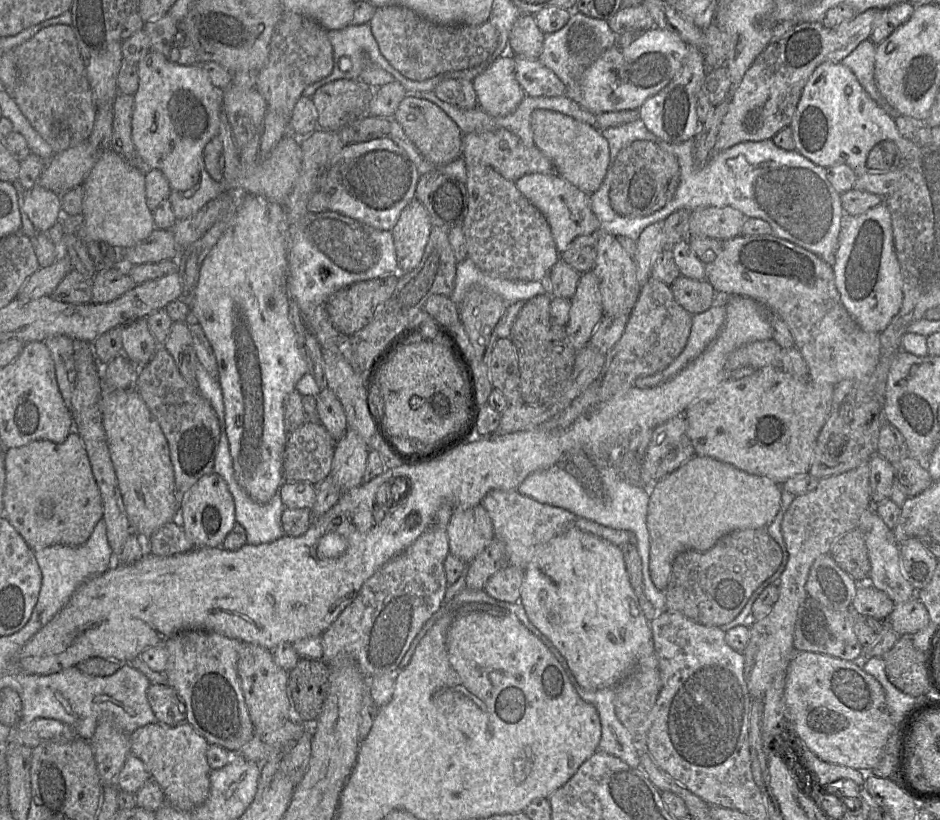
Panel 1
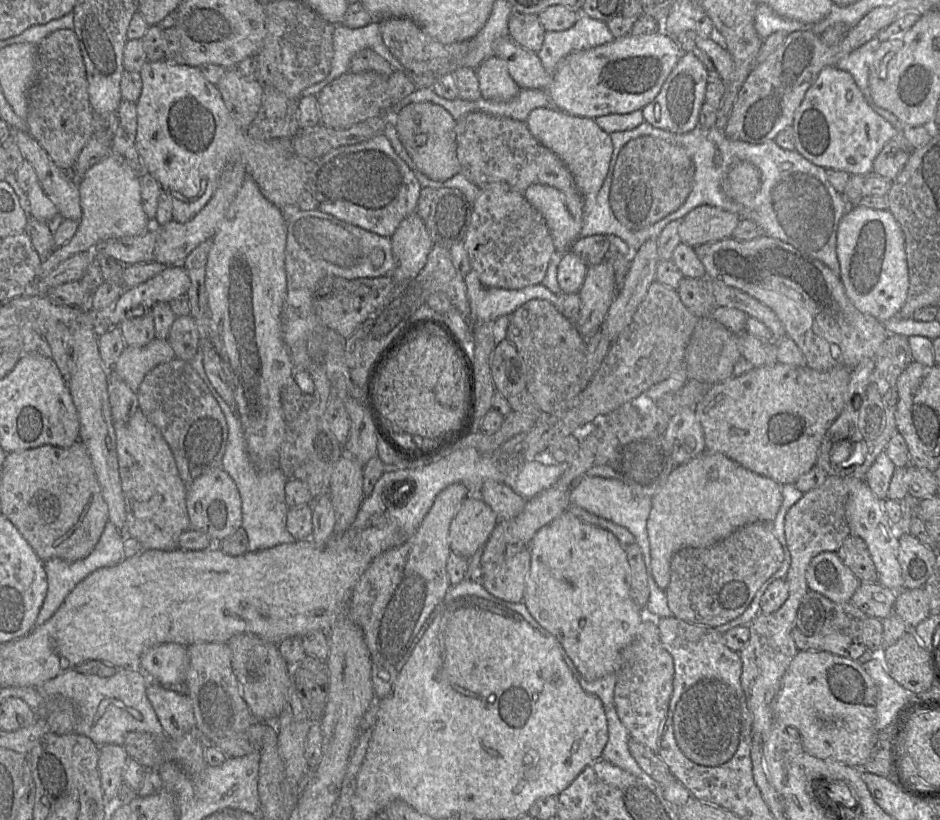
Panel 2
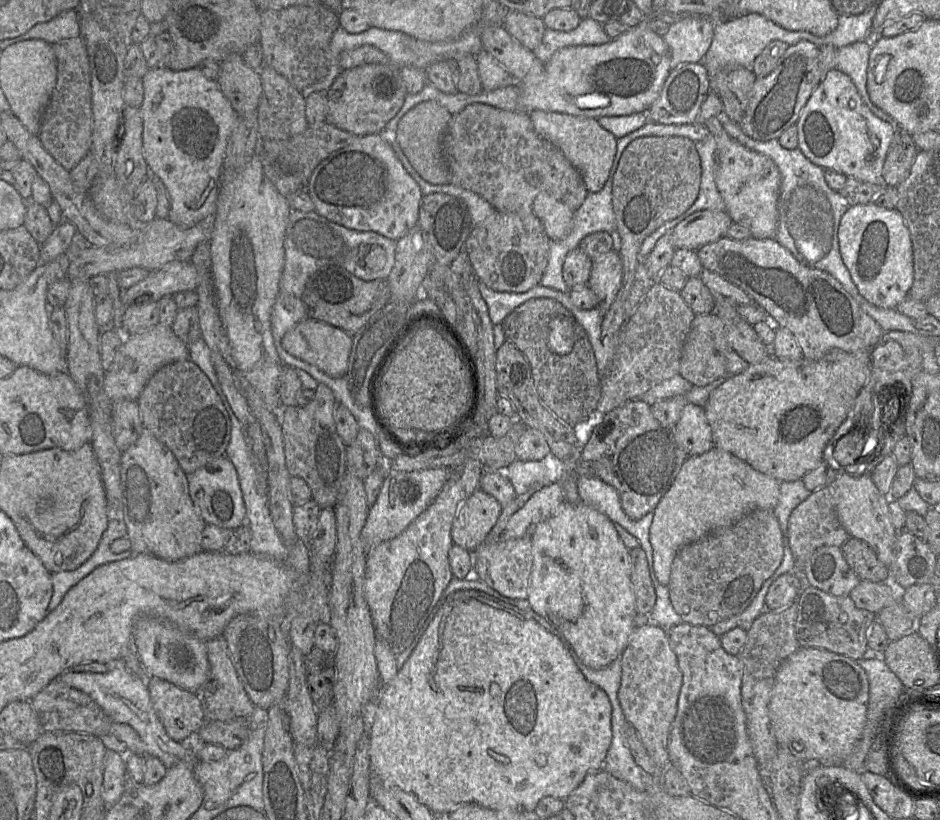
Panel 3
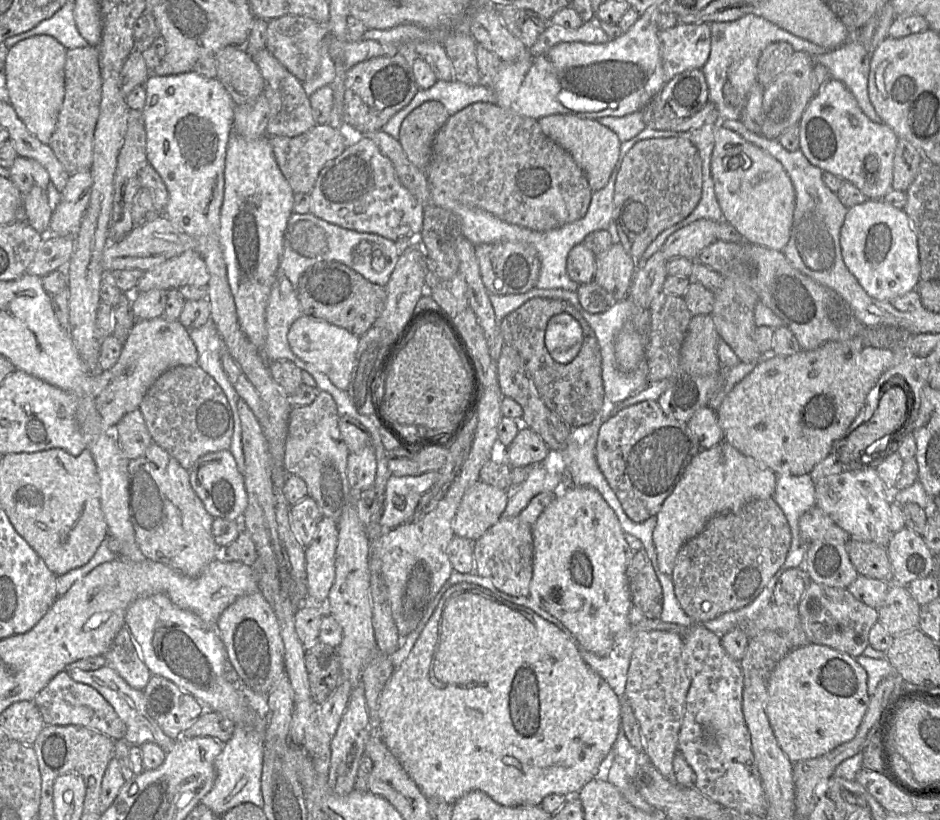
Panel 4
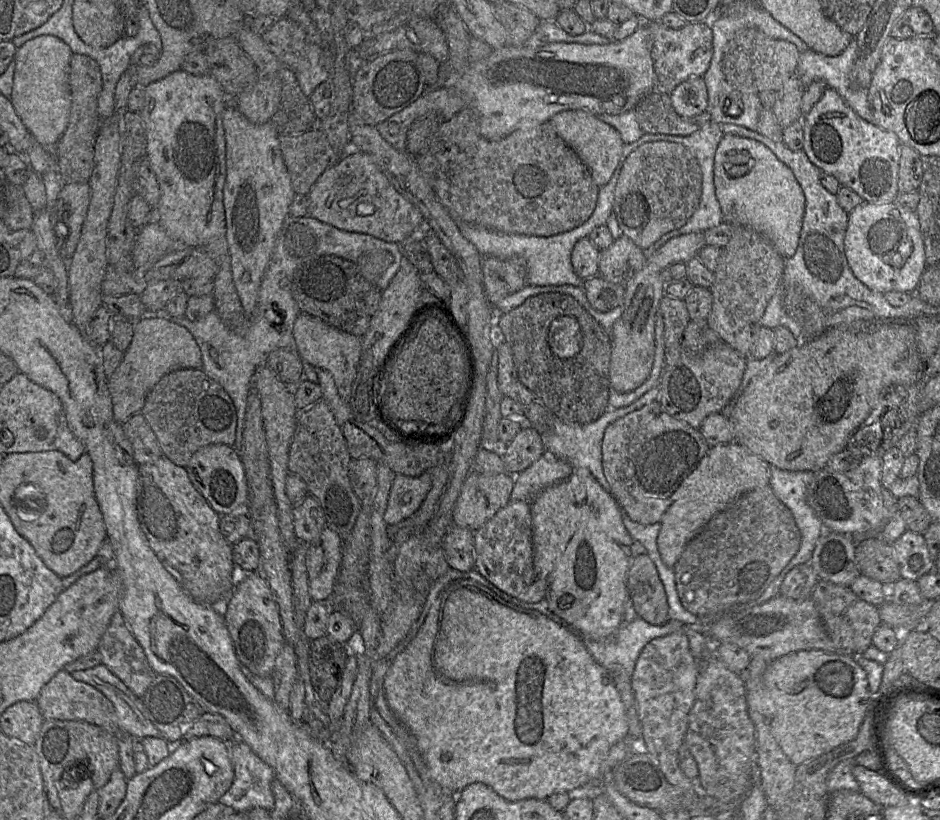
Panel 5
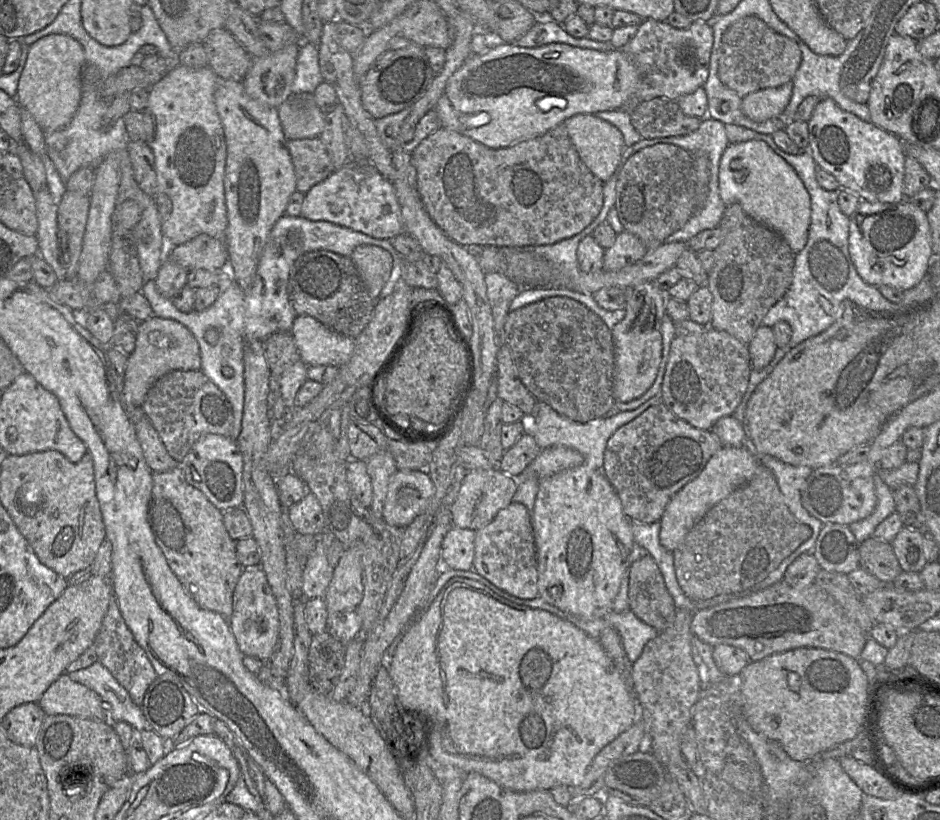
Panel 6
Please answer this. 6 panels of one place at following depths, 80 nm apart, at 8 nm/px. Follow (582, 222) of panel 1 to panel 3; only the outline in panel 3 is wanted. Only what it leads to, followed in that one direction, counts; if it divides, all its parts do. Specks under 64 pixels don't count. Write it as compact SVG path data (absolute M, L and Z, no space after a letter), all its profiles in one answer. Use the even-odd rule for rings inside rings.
M539 193L533 201L532 209L551 240L562 240L570 233L574 211L550 193Z

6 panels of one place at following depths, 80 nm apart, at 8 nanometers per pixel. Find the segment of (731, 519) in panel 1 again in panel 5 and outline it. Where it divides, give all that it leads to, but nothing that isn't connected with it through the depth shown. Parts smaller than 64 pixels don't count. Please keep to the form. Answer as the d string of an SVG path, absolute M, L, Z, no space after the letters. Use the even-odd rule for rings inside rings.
M732 441L710 447L696 468L681 482L659 521L657 548L664 564L673 568L687 542L717 513L745 493L768 485L769 464L742 444Z

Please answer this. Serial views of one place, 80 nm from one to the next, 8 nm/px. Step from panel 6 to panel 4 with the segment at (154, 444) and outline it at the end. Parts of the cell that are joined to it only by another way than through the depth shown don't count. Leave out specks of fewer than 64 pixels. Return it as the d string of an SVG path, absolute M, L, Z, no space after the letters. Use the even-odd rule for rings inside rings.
M138 408L120 419L114 426L113 433L123 456L130 460L142 456L153 442Z

